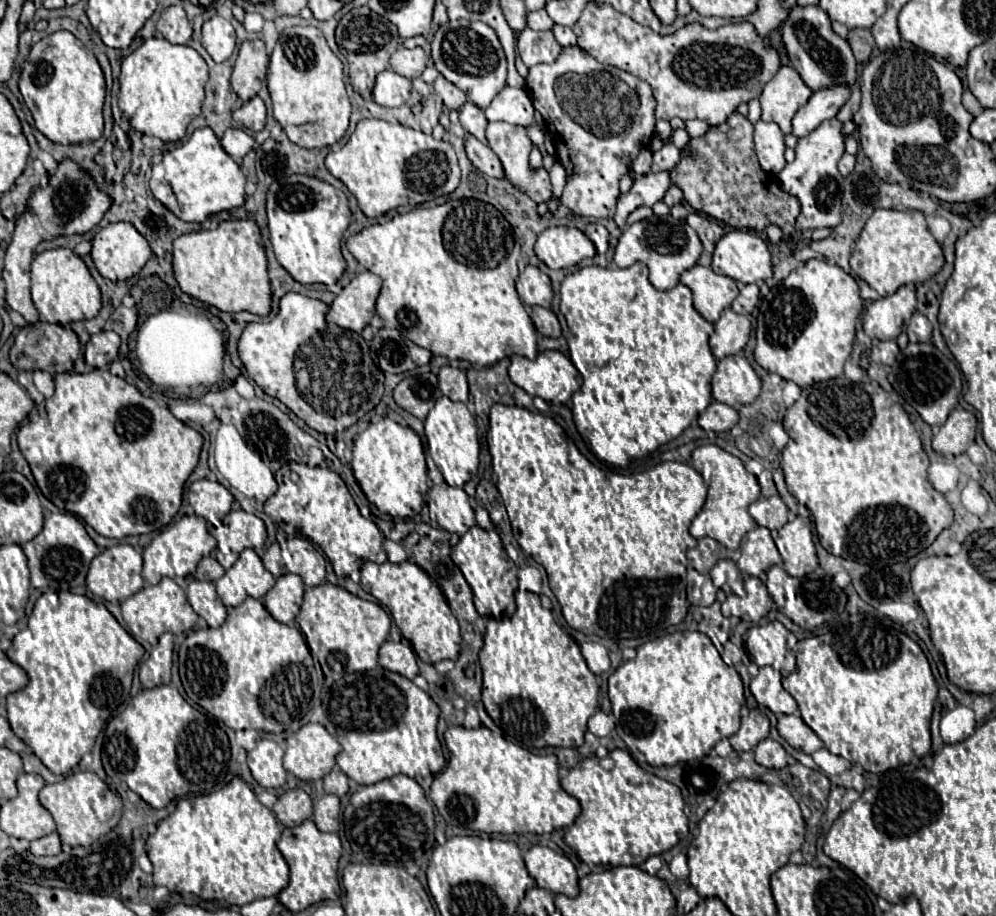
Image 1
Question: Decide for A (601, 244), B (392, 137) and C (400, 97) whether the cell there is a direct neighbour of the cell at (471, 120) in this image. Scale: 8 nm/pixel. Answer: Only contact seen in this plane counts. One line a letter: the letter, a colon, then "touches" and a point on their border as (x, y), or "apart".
A: apart
B: apart
C: apart

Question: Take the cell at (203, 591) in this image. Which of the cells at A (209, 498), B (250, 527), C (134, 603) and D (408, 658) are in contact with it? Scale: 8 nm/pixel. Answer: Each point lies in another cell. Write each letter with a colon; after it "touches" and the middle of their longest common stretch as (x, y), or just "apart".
A: apart
B: apart
C: touches (190, 604)
D: apart

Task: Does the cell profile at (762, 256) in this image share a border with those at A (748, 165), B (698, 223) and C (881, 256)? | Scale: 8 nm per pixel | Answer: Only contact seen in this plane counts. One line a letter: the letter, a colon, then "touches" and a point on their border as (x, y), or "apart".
A: touches (745, 230)
B: touches (715, 247)
C: apart

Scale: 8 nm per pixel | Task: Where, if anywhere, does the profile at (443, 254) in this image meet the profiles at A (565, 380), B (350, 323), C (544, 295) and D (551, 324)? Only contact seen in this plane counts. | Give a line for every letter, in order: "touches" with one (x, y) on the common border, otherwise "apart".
A: touches (524, 356)
B: touches (379, 289)
C: touches (517, 292)
D: touches (533, 322)

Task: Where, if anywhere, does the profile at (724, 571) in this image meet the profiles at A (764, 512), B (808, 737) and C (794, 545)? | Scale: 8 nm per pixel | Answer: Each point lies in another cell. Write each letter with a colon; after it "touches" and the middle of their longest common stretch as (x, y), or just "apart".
A: apart
B: apart
C: apart

